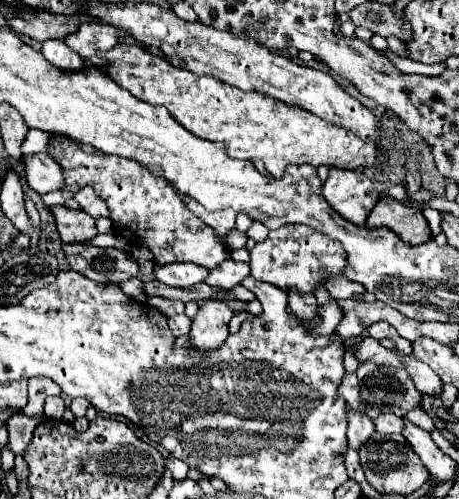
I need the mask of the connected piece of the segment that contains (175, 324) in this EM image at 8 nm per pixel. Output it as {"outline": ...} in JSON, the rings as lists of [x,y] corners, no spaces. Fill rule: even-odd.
{"outline":[[[182,313],[182,315],[174,315],[174,317],[170,317],[170,319],[168,319],[168,325],[170,325],[174,337],[180,337],[180,335],[188,335],[188,333],[190,333],[190,325],[192,325],[192,321]]]}

